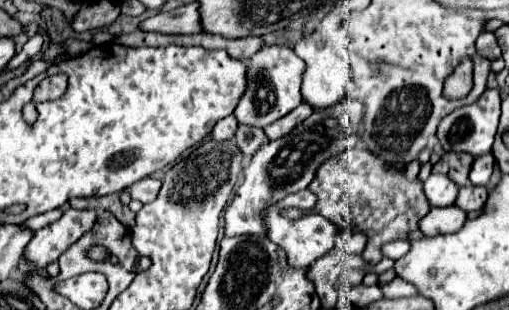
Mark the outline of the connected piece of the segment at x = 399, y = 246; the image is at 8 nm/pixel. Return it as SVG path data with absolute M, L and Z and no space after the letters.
M393 240L393 242L387 242L387 246L383 244L383 256L393 260L399 260L401 254L405 254L407 250L409 250L409 240Z

